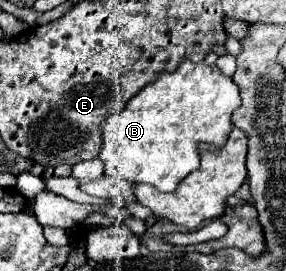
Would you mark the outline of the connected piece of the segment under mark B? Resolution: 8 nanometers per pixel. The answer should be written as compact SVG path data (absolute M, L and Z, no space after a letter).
M181 60L177 70L161 72L153 84L147 84L129 104L105 118L103 122L103 146L99 158L105 164L105 174L115 176L117 180L143 182L155 186L159 192L173 192L177 184L193 170L199 168L199 142L223 146L231 132L231 114L239 108L239 88L231 76L225 76L217 66L205 62Z

